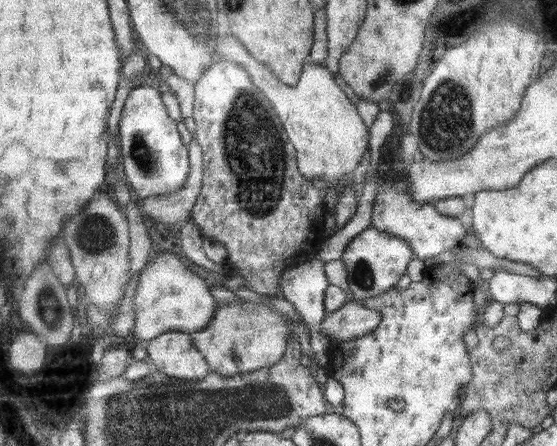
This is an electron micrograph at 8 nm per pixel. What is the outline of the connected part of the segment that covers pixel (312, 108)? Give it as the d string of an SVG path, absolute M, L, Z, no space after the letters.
M232 35L228 39L220 37L218 57L220 61L228 59L246 65L246 69L250 69L250 77L254 77L254 85L266 95L270 103L274 103L278 113L282 113L290 141L298 149L302 175L310 179L325 179L330 183L343 179L345 175L352 175L354 169L358 169L366 149L370 148L371 133L366 129L354 97L342 91L342 87L334 79L335 75L327 68L307 61L298 86L286 85L272 73L270 67L256 61L248 53L248 49Z

